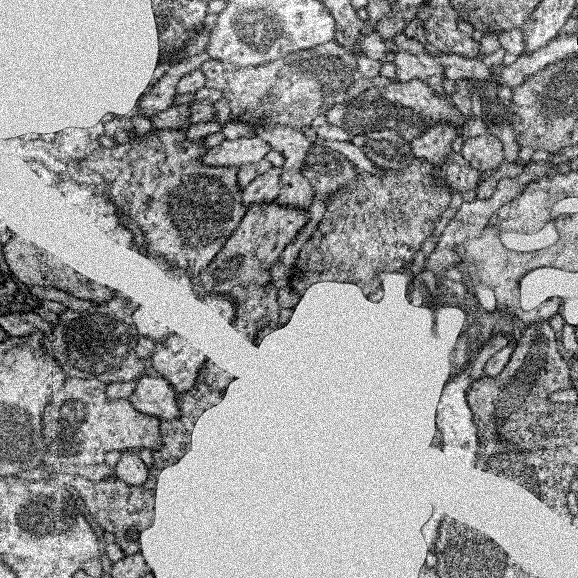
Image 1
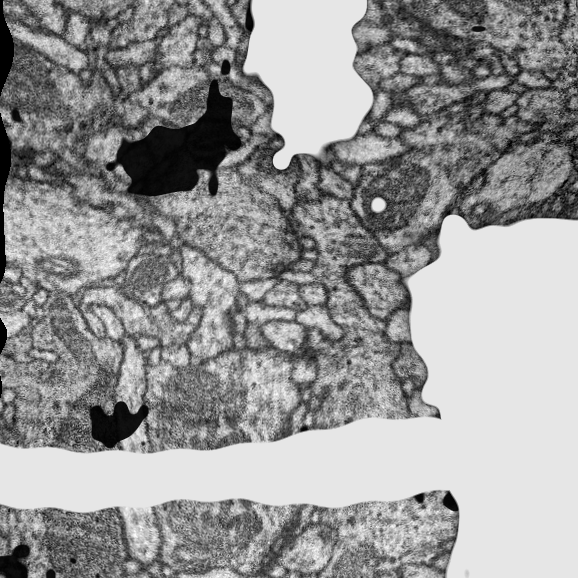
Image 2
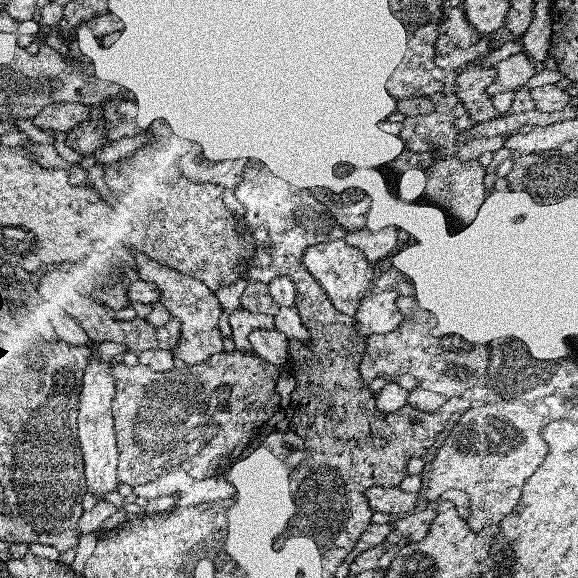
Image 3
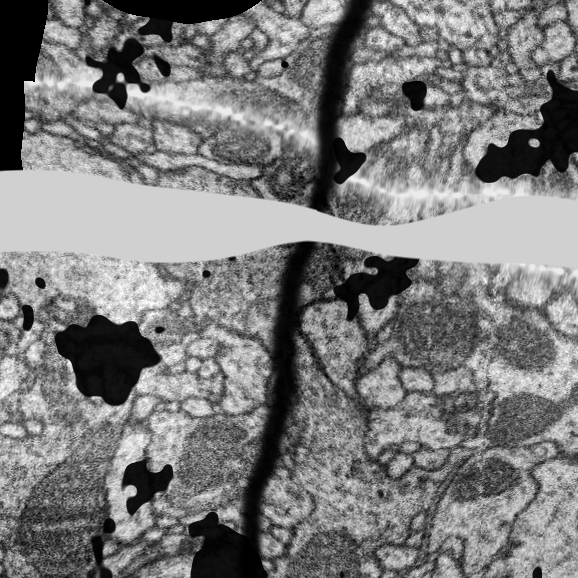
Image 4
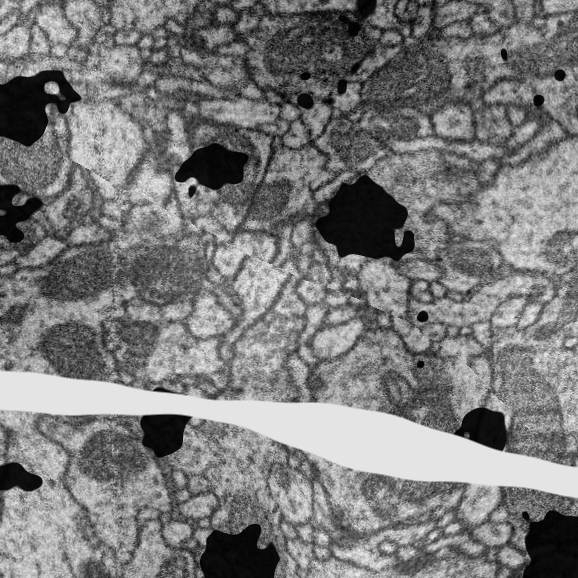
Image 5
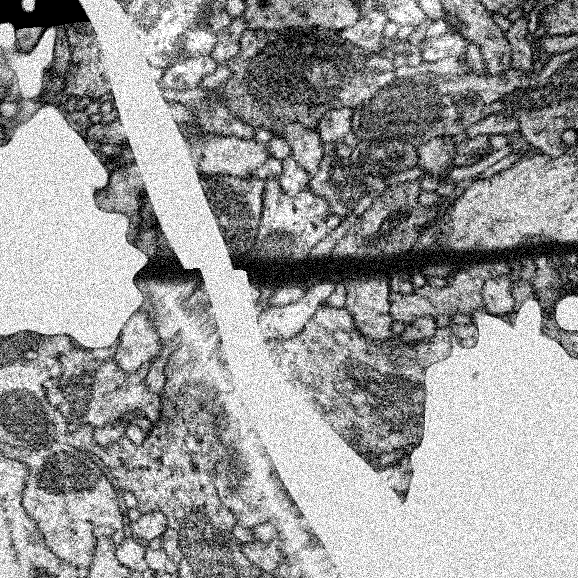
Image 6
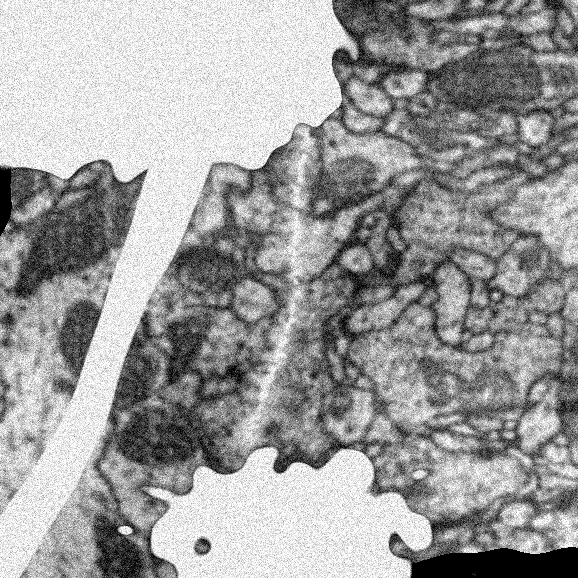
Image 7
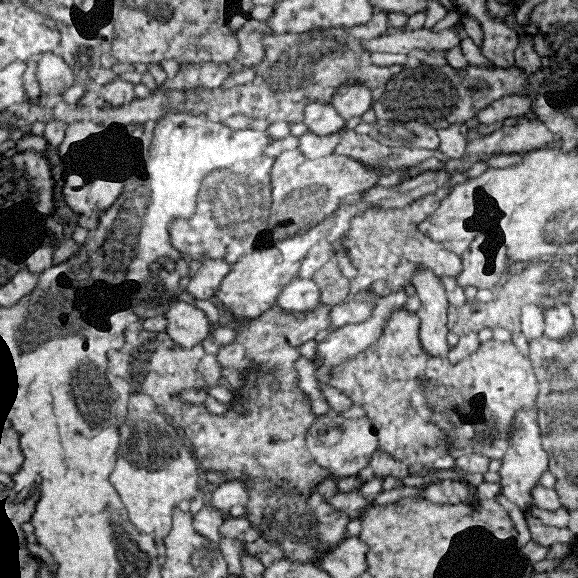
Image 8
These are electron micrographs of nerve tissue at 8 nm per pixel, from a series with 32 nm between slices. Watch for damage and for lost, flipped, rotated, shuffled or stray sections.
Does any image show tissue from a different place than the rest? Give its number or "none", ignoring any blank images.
none

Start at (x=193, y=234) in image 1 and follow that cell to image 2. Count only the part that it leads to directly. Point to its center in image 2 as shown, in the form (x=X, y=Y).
(x=408, y=202)

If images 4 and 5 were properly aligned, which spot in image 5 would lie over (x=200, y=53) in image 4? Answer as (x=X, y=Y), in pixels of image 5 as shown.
(x=448, y=9)

